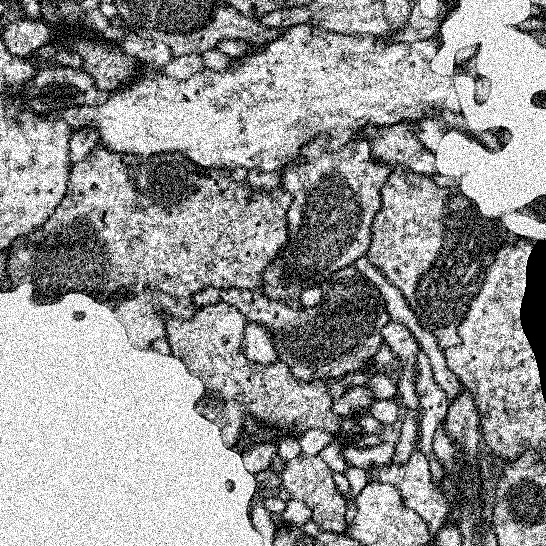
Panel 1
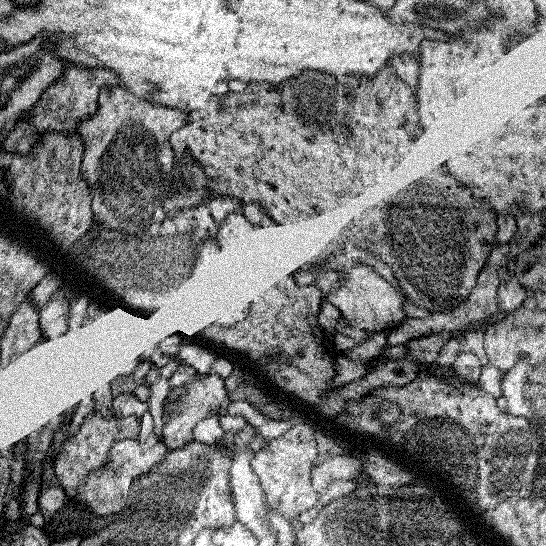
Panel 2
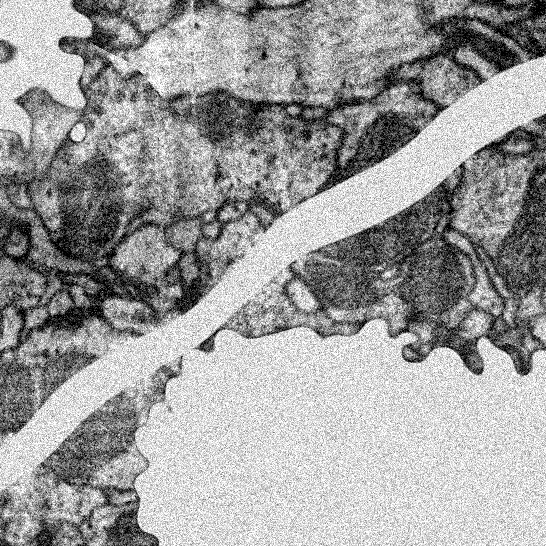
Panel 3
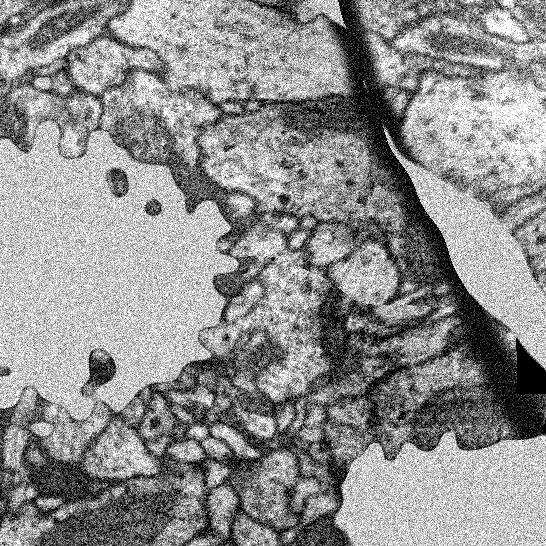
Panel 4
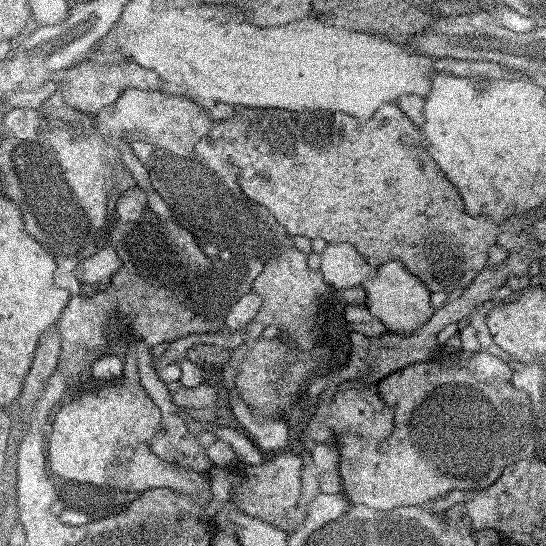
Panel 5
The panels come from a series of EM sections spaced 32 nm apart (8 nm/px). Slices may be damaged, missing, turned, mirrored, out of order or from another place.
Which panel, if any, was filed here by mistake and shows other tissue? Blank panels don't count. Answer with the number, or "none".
none

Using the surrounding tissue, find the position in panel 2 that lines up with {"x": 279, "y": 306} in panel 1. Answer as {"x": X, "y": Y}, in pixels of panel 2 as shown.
{"x": 184, "y": 213}

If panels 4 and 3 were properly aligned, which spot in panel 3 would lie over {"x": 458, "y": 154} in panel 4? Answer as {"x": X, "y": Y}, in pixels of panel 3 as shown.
{"x": 36, "y": 136}

